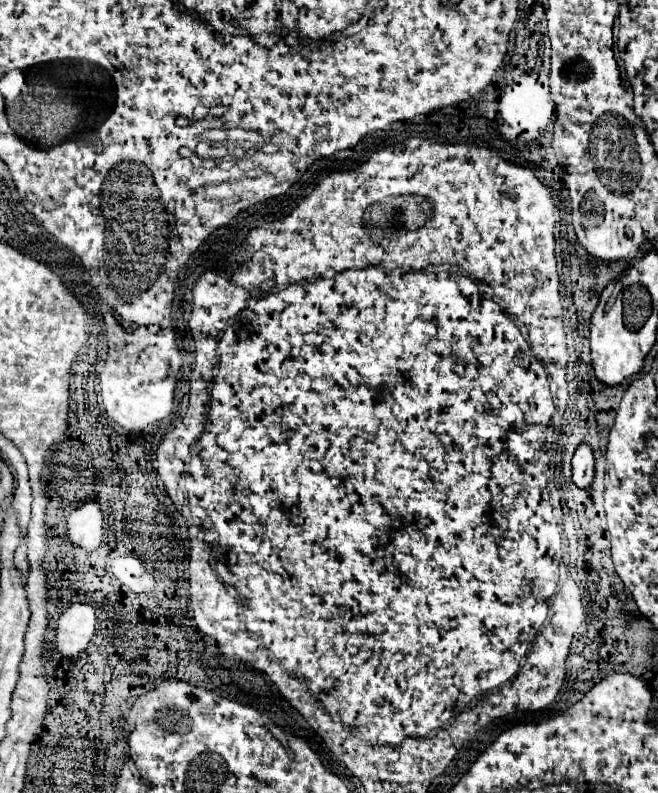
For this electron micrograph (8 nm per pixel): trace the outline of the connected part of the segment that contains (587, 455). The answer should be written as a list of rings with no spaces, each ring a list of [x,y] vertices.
[[[581,444],[573,456],[573,482],[579,488],[587,490],[593,484],[593,474],[595,474],[593,452],[587,444]]]

